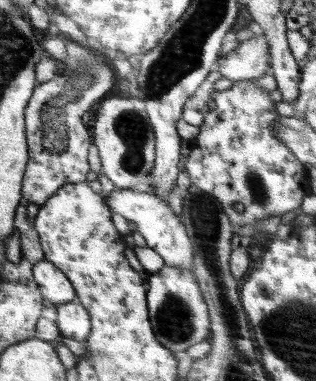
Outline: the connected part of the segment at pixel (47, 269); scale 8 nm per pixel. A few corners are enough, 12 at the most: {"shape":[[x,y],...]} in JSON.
{"shape":[[46,260],[35,268],[45,298],[57,306],[79,298],[65,271]]}

